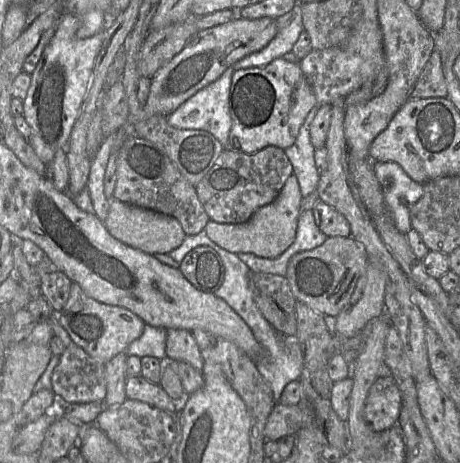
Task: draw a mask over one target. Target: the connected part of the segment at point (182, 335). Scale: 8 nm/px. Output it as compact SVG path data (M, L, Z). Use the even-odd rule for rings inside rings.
M186 329L167 330L166 355L168 360L187 362L198 371L205 363L191 331Z

